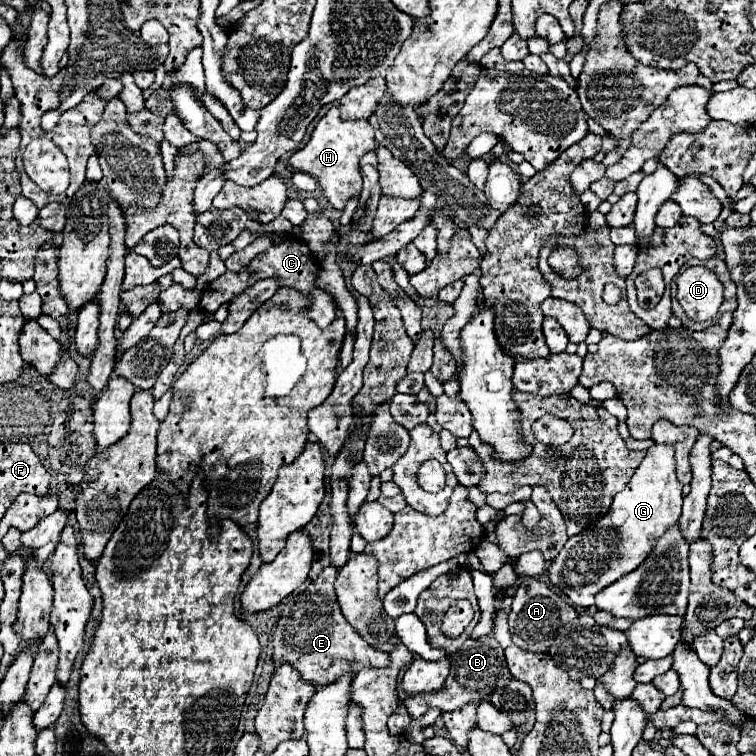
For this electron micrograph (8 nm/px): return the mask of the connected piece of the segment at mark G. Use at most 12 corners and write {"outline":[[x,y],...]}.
{"outline":[[648,448],[608,514],[548,568],[572,604],[636,570],[678,522],[674,448]]}

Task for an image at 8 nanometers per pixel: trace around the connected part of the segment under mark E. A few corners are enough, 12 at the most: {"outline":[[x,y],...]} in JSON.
{"outline":[[330,564],[282,610],[274,664],[314,686],[388,666],[340,612]]}

